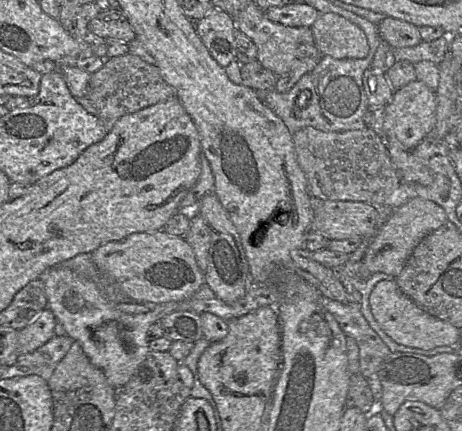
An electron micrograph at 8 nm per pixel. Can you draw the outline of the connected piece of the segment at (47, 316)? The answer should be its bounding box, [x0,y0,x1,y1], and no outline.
[18,310,56,355]

